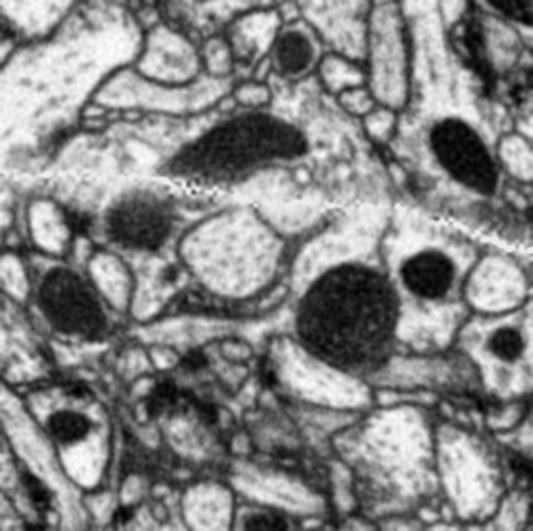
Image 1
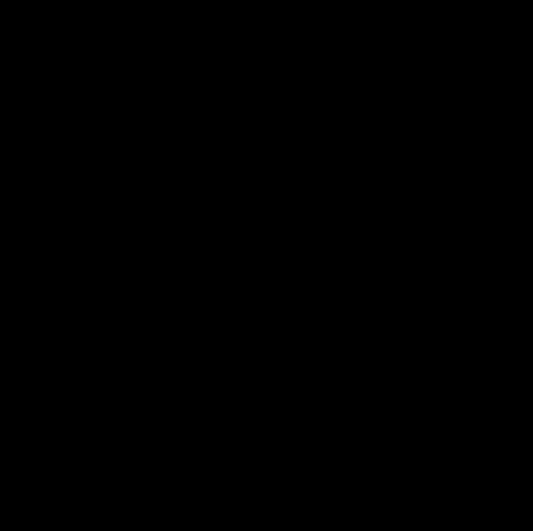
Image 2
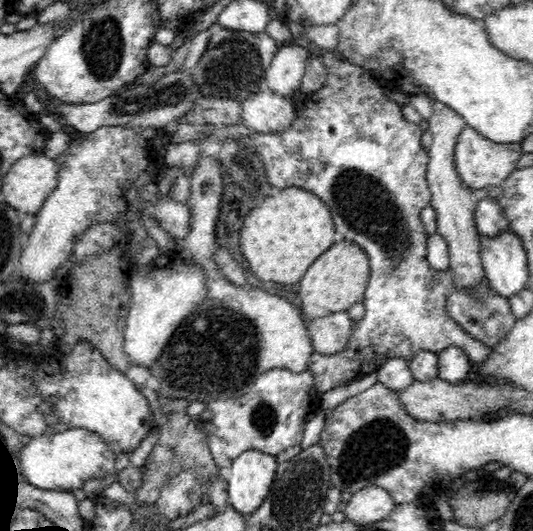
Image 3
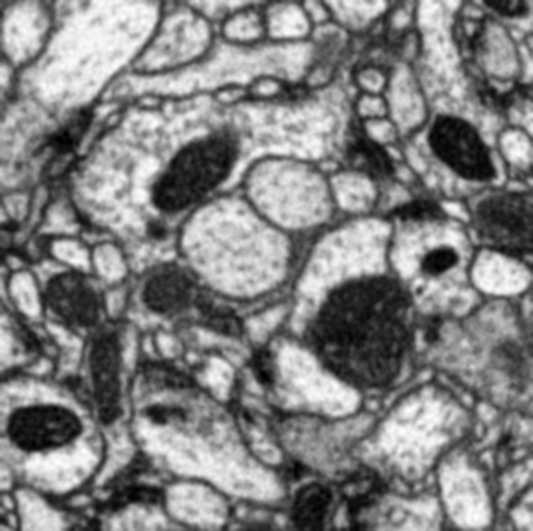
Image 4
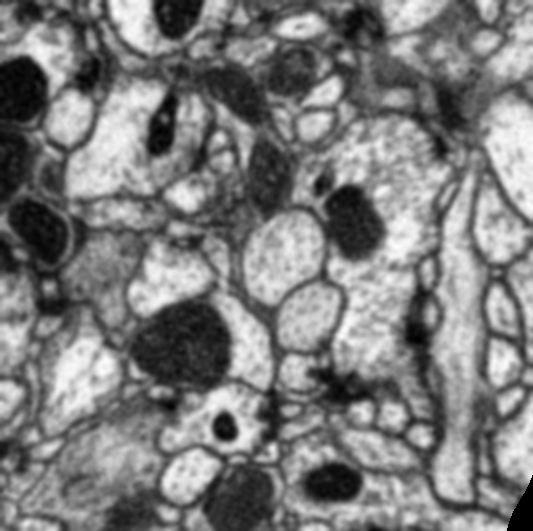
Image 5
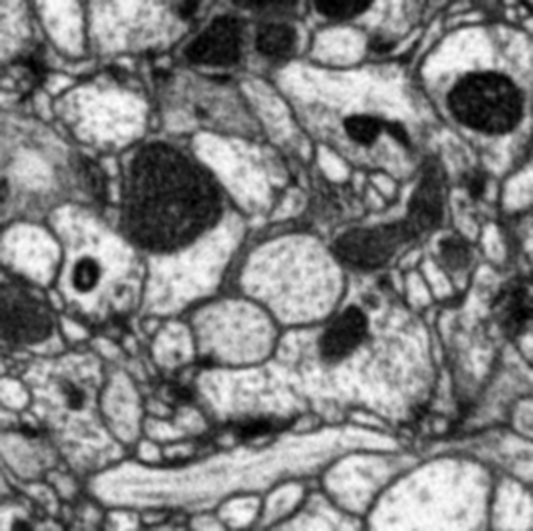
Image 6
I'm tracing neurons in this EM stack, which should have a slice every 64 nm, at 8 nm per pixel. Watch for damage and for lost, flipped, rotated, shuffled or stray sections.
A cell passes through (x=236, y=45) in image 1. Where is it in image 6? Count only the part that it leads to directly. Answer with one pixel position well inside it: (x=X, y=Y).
(x=239, y=511)

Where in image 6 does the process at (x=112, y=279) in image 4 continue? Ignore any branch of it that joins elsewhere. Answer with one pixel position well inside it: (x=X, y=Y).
(x=416, y=296)

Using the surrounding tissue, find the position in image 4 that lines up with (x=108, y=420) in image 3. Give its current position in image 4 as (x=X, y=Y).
(x=423, y=433)

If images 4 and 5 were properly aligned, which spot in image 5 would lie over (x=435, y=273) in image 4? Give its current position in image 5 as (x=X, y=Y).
(x=214, y=415)

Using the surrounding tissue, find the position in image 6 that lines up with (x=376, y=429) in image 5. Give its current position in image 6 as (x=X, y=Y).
(x=143, y=418)

